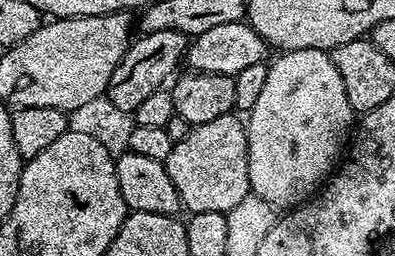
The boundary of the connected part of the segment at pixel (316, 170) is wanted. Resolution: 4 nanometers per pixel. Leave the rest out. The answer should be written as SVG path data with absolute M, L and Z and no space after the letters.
M291 49L275 57L268 62L267 79L259 100L247 113L249 188L252 196L285 211L308 201L338 168L355 125L355 114L343 88L343 78L335 71L332 56L326 50Z

